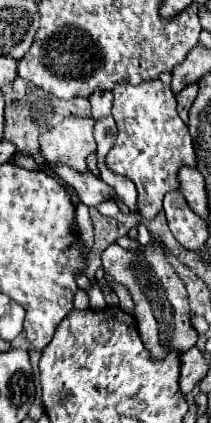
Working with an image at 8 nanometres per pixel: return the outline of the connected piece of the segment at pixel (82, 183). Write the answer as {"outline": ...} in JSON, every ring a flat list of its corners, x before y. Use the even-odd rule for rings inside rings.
{"outline":[[34,153,30,155,38,165,44,165,48,169,54,171,54,175,58,175,68,187,72,187,76,191,76,195,80,197,80,201,88,207,96,207,100,205,102,201,106,201,114,189,110,185,106,185,102,179,96,179,92,173,84,171,84,173,78,173,78,171,72,171,72,167,64,167,64,165,54,165,54,163,48,163,44,161,44,157,40,153]]}

